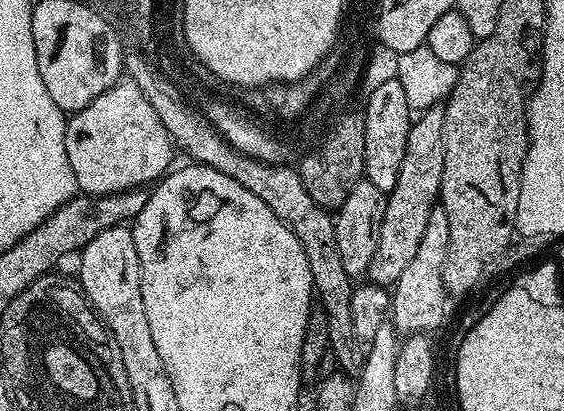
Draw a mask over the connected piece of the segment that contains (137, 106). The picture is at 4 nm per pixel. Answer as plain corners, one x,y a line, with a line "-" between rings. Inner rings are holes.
119,79
104,95
96,95
88,107
67,120
64,147
79,190
92,197
141,189
157,182
171,168
170,160
176,154
160,115
152,111
152,103
144,99
138,84
129,79

